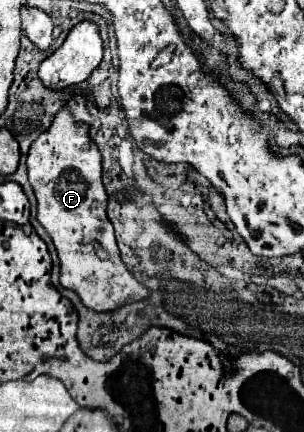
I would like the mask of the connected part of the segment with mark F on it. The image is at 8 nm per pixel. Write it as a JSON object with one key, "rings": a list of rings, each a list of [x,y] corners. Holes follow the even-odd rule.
{"rings":[[[62,109],[52,127],[32,143],[26,165],[38,199],[38,221],[52,237],[60,257],[60,279],[72,281],[62,287],[78,293],[82,303],[98,313],[148,299],[150,291],[134,279],[120,259],[114,229],[106,217],[108,195],[102,185],[102,155],[88,137],[88,129],[76,125],[70,111]],[[88,243],[98,243],[110,255],[96,255],[94,247],[92,251],[86,247]],[[86,279],[90,279],[90,285],[84,285]]]}

